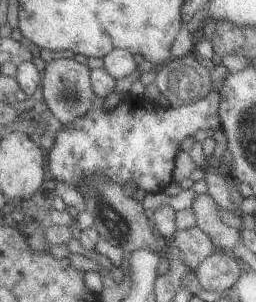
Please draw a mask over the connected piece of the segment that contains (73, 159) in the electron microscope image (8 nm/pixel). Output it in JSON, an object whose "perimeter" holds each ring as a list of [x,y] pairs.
{"perimeter":[[[210,91],[203,99],[182,106],[159,107],[156,103],[149,102],[142,97],[125,97],[110,110],[102,110],[100,107],[87,110],[79,114],[79,117],[71,117],[69,121],[62,123],[61,128],[53,138],[53,144],[45,152],[47,171],[56,182],[65,182],[81,191],[84,178],[98,176],[104,178],[110,184],[123,186],[128,181],[133,181],[136,187],[143,189],[145,193],[163,192],[168,185],[173,171],[175,155],[179,151],[179,143],[186,137],[193,136],[198,129],[219,129],[218,92]]]}

